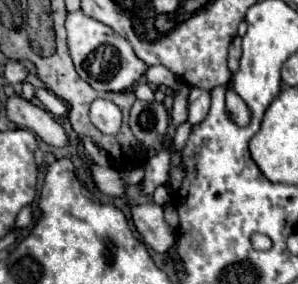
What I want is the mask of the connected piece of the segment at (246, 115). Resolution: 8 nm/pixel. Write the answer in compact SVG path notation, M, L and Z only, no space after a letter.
M228 88L228 92L226 92L226 110L228 110L230 118L232 118L238 126L246 126L246 124L250 122L250 118L252 118L248 106L246 106L246 104L242 102L242 98L240 98L236 92L232 92L230 88Z

